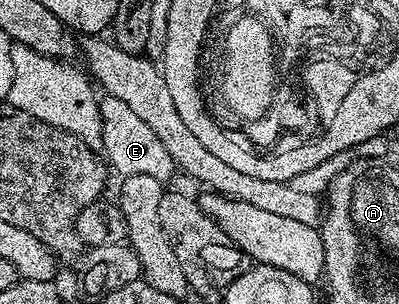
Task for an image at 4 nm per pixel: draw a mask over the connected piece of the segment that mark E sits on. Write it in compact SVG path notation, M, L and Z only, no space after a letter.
M100 96L99 114L101 115L101 149L102 147L104 149L102 152L105 154L106 164L110 168L112 165L119 172L120 178L129 175L150 175L152 179L167 183L170 182L171 176L176 176L173 155L169 155L161 139L153 135L153 127L149 127L145 119L140 119L122 99Z

